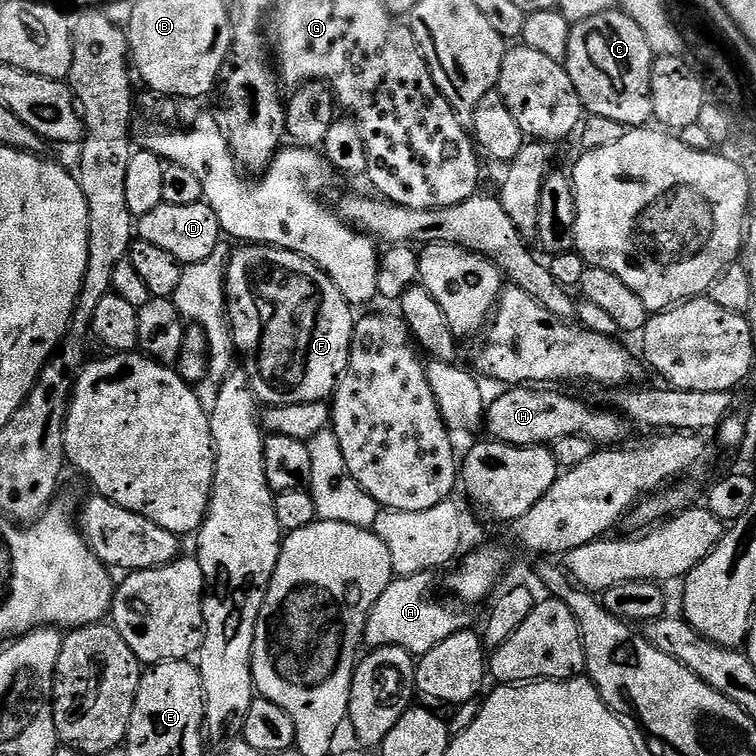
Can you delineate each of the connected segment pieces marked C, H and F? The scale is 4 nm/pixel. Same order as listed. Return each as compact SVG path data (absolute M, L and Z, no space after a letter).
M623 10L615 11L599 12L585 20L577 20L569 27L566 67L570 82L574 82L574 90L584 104L585 113L610 118L634 129L647 125L653 119L650 74L654 53L650 42L646 42L646 34L638 30L638 22L631 20Z
M512 386L504 392L496 401L489 403L486 408L486 428L501 444L513 444L519 448L531 448L533 446L550 446L558 438L567 436L585 436L590 438L597 446L616 446L621 443L624 436L625 421L615 411L603 412L600 408L591 408L572 396L563 396L556 390L545 390L540 386Z
M244 244L226 262L225 292L227 294L228 320L232 324L232 337L236 343L236 351L242 357L243 371L248 373L248 380L252 390L256 393L257 401L268 406L278 404L305 404L306 402L327 401L336 391L338 382L344 376L346 366L350 362L352 349L352 331L356 320L352 312L353 305L349 304L346 297L334 286L334 282L314 262L307 260L302 254L291 252L285 248L270 248L267 244Z

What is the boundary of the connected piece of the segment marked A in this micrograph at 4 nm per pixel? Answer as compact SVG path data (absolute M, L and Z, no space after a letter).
M423 572L413 576L393 578L390 586L382 590L382 598L373 606L364 631L364 644L369 649L398 645L402 650L419 658L434 650L438 642L446 642L450 634L469 627L468 620L460 612L451 612L432 597L433 573Z

